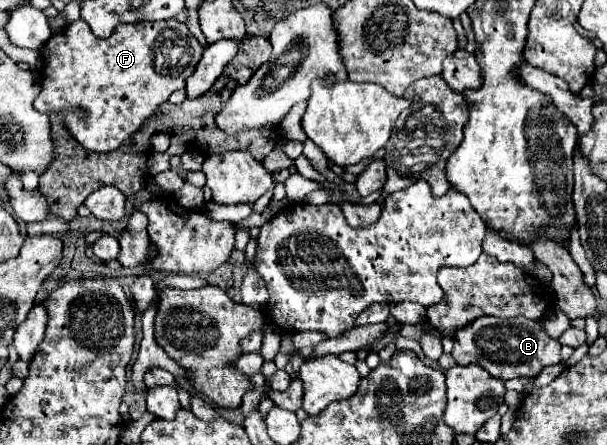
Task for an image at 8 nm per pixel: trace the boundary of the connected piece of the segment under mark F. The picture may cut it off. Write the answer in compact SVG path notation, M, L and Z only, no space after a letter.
M78 19L66 25L58 35L46 43L46 59L42 73L42 91L34 101L34 107L42 113L60 111L64 115L64 125L72 137L88 151L106 153L118 149L134 131L162 105L168 97L186 87L188 75L196 69L202 57L202 47L196 37L188 31L184 23L176 19L166 21L146 21L118 25L108 39L98 39L86 21Z

